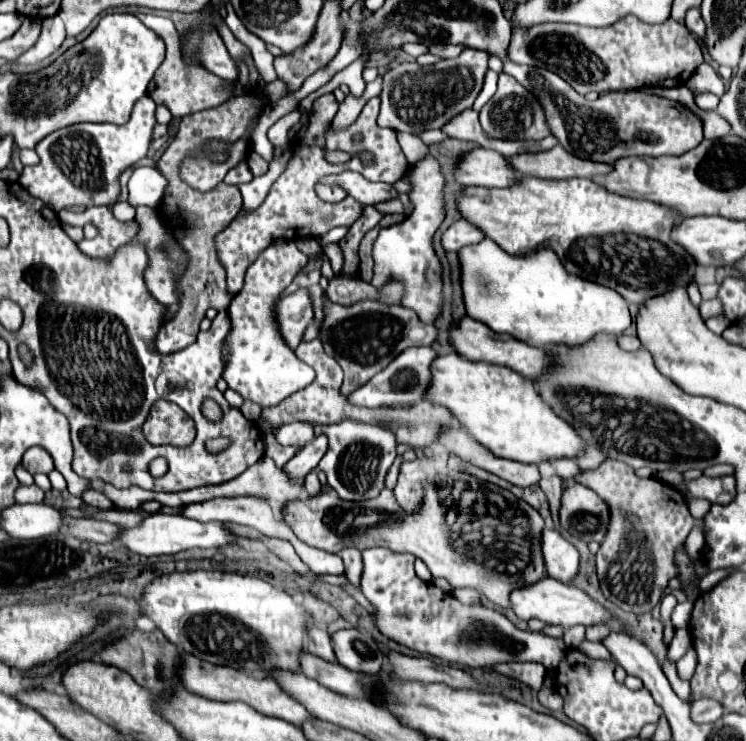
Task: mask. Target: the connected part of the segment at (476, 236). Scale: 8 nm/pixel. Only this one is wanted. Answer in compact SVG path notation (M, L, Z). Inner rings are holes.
M457 220L443 232L441 246L445 248L445 252L459 252L463 246L477 244L483 238L485 238L485 234L481 234L477 228L469 226L469 222Z

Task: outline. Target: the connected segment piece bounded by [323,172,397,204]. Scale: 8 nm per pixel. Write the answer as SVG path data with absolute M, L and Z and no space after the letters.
M341 172L333 176L323 176L323 184L343 188L347 196L355 198L361 204L377 204L381 200L391 200L393 196L397 196L391 184L369 182L359 172Z

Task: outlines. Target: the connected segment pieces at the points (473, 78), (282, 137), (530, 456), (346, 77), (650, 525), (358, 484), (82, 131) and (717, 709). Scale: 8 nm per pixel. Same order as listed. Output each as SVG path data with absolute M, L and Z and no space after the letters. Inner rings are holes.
M467 48L465 52L461 52L461 56L451 60L439 60L433 66L403 62L389 68L383 74L383 88L379 94L381 100L379 126L411 134L441 128L455 114L473 106L483 86L483 78L487 72L487 58L489 58L487 52Z
M295 110L295 112L283 116L281 120L277 120L277 122L269 128L269 132L267 132L271 144L273 144L273 146L287 146L287 132L289 132L291 126L297 124L299 118L301 118L301 114L299 114L299 110Z
M451 352L433 360L431 374L425 398L431 404L447 408L453 418L495 456L539 464L551 458L577 458L583 450L577 432L573 432L565 420L553 416L553 410L537 394L533 380L525 380L511 368L471 362Z
M367 54L361 55L358 60L355 60L347 68L343 69L341 72L335 74L335 76L324 86L311 93L303 102L301 102L301 108L304 112L309 112L312 108L313 102L326 93L333 92L334 89L338 88L341 84L346 84L350 93L359 98L366 87L366 83L362 78L362 72L364 69L363 64L366 64L370 60L370 56Z
M607 458L595 470L581 470L573 480L597 492L609 506L607 536L601 542L601 548L597 552L597 576L599 576L603 596L625 612L631 612L631 614L651 612L655 604L661 602L669 580L679 574L675 564L677 548L685 544L691 528L699 526L703 530L703 518L691 516L687 508L687 498L681 490L657 478L639 478L633 468L629 468L627 464L621 464L619 460Z
M345 420L333 426L317 426L315 430L323 430L329 438L329 450L317 468L327 474L327 482L339 494L339 498L361 502L375 498L385 488L387 470L395 462L397 440L393 440L393 432L381 426L357 424L353 420Z
M143 96L141 100L137 100L131 118L127 124L73 124L69 128L61 128L53 134L49 134L45 140L41 140L41 144L37 144L35 152L39 154L41 162L37 166L25 166L21 176L19 176L19 184L35 198L43 200L53 212L59 212L63 208L73 208L73 206L83 206L83 208L91 208L91 206L113 206L121 194L121 186L119 186L119 176L129 168L135 166L141 158L145 158L147 150L149 150L149 142L151 142L151 132L155 126L155 102L151 96Z
M695 700L691 704L691 720L695 724L705 724L705 722L715 722L723 716L721 704L715 700Z

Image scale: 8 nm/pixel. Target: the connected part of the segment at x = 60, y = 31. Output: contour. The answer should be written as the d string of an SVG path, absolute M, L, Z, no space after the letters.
M59 16L45 18L43 32L41 32L37 44L31 50L27 50L21 58L17 58L17 62L19 64L37 64L37 62L45 60L47 56L51 56L61 46L63 40L65 40L65 26L63 26L61 18Z

